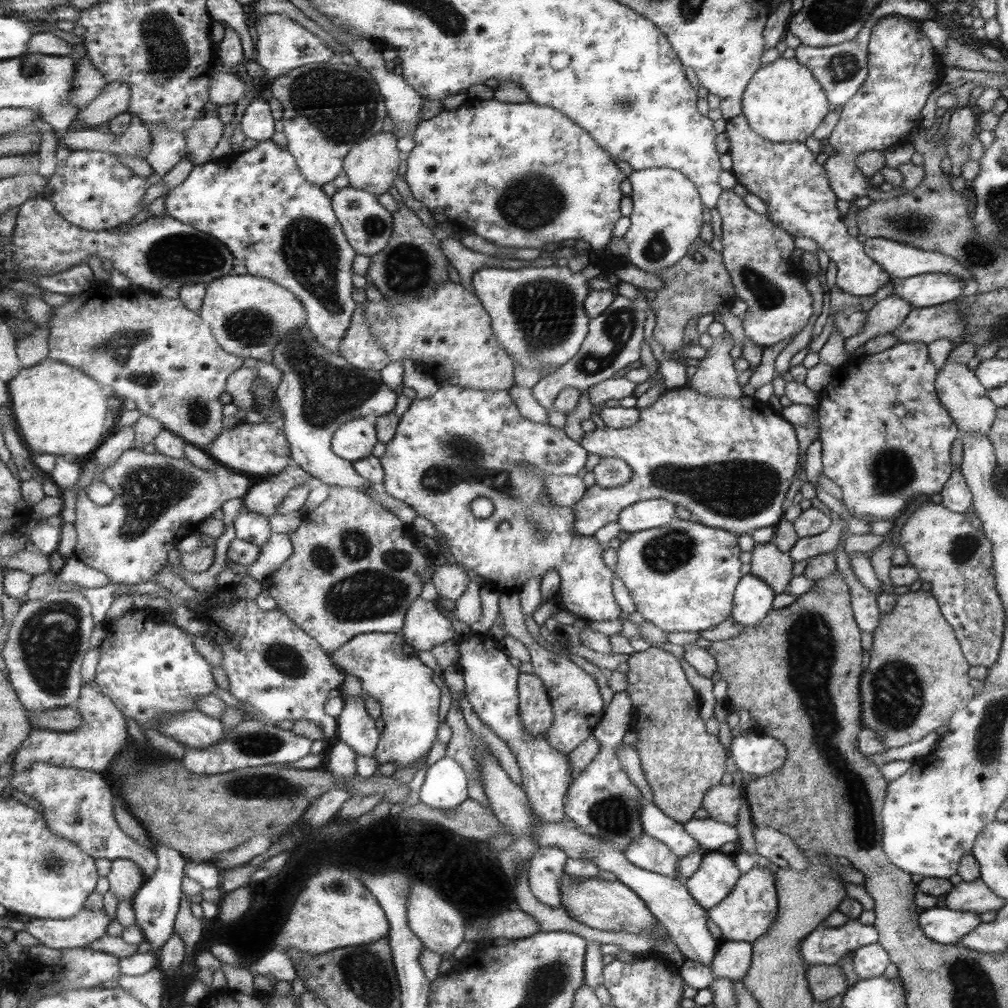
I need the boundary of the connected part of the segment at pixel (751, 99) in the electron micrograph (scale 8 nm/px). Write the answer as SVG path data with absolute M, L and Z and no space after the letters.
M779 57L768 65L760 66L750 78L741 101L742 115L750 130L768 142L804 143L829 113L825 91L811 72L794 58Z

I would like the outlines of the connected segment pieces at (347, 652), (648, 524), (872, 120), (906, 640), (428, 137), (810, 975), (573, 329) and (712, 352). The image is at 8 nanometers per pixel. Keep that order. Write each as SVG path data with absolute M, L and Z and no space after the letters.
M366 633L357 634L343 647L330 654L330 662L335 663L335 669L341 670L344 676L354 676L360 680L361 693L367 697L375 697L380 702L380 717L383 728L379 735L377 748L373 753L376 764L391 763L396 768L395 773L403 768L426 758L435 742L438 717L438 705L441 700L440 690L433 684L433 672L418 660L417 652L407 644L399 633Z
M663 499L637 501L619 513L617 524L628 533L659 528L674 520L675 507L674 502Z
M886 15L884 19L881 19L881 21L879 21L879 23L876 25L873 24L869 40L869 72L866 74L866 80L863 81L863 84L859 87L858 92L855 93L854 96L851 97L845 105L838 109L838 123L833 128L830 136L827 138L829 146L835 150L835 156L830 155L827 160L823 162L823 167L826 168L826 174L830 180L829 185L831 186L835 196L837 196L839 198L839 201L844 205L847 205L857 200L858 198L863 198L867 194L868 183L867 180L865 180L865 176L863 176L863 174L857 170L857 166L855 166L855 157L865 151L885 151L885 148L908 142L911 132L915 132L920 128L919 110L923 108L923 104L925 104L925 100L927 100L927 94L929 94L929 92L931 92L931 90L937 86L937 82L941 80L941 74L939 74L939 66L937 66L937 60L935 60L935 56L933 56L933 52L931 52L931 45L928 39L923 38L923 40L919 40L919 36L917 36L917 30L915 30L915 28L911 28L909 24L905 24L903 20L899 20L899 17L905 16Z
M909 591L896 595L895 607L889 613L882 613L873 632L873 644L867 670L859 682L862 691L862 721L865 729L875 731L888 749L917 742L933 732L938 726L945 726L954 713L967 706L973 699L973 688L967 684L967 662L955 639L954 630L942 618L938 601L930 591Z
M467 98L456 109L443 110L437 116L427 120L420 120L417 128L411 134L411 138L415 143L415 147L406 154L407 162L405 166L405 182L408 190L415 200L419 201L432 214L443 214L447 217L447 221L451 222L456 230L461 228L471 228L473 234L484 238L485 240L495 243L497 246L505 246L505 248L540 248L547 242L561 242L562 240L580 239L581 242L589 244L589 254L597 255L603 253L606 248L605 244L611 238L611 230L619 220L619 200L621 192L619 192L619 182L623 180L623 174L615 168L615 162L611 160L611 156L606 150L599 147L591 136L583 131L577 123L571 122L562 111L555 110L551 106L539 106L538 103L522 102L522 103L504 103L491 99L470 99Z
M836 964L808 966L806 980L817 1004L845 992L848 988L843 973Z
M598 259L596 265L589 263L580 272L573 273L566 267L549 266L547 268L521 268L521 270L503 270L503 268L481 268L471 274L471 286L479 302L490 315L495 338L515 364L521 364L527 370L561 366L578 352L588 333L589 318L583 307L588 295L587 283L599 275Z
M723 331L717 338L699 334L698 344L707 350L695 373L686 380L685 386L697 390L699 394L709 394L717 398L740 398L743 395L737 383L739 372L733 369L729 350L733 343L729 332Z

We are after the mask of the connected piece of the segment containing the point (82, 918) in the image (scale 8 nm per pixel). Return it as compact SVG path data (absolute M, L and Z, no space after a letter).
M83 907L70 919L30 919L25 930L43 946L61 951L93 944L107 934L109 924L105 908L94 911Z

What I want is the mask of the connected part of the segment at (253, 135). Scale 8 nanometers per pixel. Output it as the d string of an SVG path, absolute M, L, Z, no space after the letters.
M253 98L247 105L240 120L241 132L245 139L267 141L273 134L273 118L269 114L269 106L263 99Z

